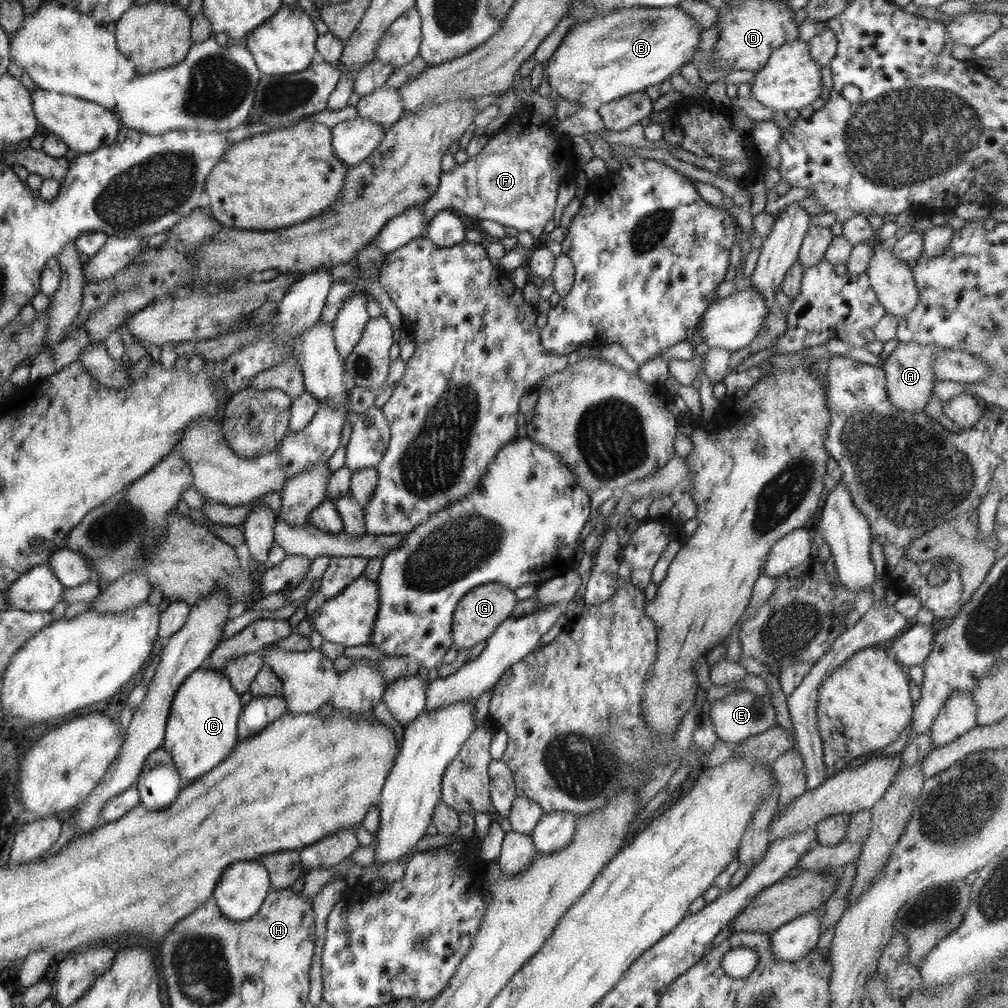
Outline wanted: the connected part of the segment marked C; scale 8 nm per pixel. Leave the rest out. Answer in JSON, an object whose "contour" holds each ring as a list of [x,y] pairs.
{"contour":[[[199,668],[194,671],[177,690],[173,698],[168,724],[165,728],[165,743],[163,748],[171,754],[176,768],[181,776],[182,788],[193,784],[202,775],[208,774],[218,764],[222,763],[235,750],[239,740],[238,722],[242,708],[241,693],[233,687],[232,681],[223,672],[214,669]]]}

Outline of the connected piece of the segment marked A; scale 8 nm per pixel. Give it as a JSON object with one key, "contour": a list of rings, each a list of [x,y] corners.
{"contour":[[[902,342],[880,365],[885,370],[886,394],[892,406],[902,412],[922,412],[928,404],[935,376],[931,364],[935,354],[946,348],[935,344],[920,344],[916,342]]]}

